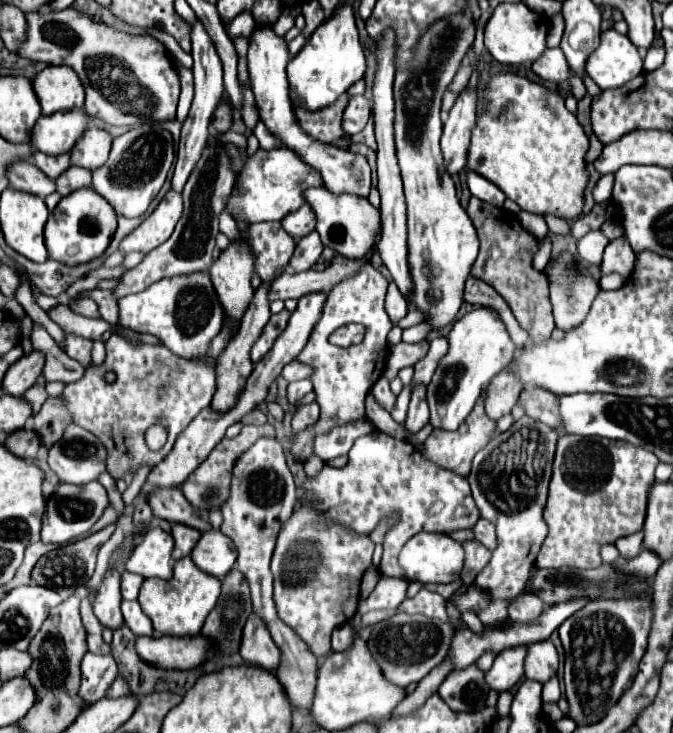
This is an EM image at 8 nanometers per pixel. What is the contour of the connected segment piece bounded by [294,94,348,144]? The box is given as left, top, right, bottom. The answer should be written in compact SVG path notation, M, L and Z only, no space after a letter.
M344 94L342 100L338 100L338 104L332 104L330 108L318 112L318 116L302 116L302 112L298 112L298 108L294 108L294 110L296 110L296 116L298 116L302 128L312 138L332 144L346 136L346 132L342 128L342 112L344 112L346 104L348 104L348 96Z

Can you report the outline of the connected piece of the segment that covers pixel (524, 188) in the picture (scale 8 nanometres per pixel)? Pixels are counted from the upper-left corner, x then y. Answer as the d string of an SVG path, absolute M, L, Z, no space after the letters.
M494 74L490 76L482 108L472 128L472 142L468 148L468 170L478 172L486 180L492 180L510 200L522 210L532 214L556 214L564 220L576 218L584 206L584 188L588 184L588 172L584 154L588 150L588 138L578 124L576 116L564 106L564 98L548 88L530 82L518 74Z

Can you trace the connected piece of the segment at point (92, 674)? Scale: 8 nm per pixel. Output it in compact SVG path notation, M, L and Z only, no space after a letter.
M86 652L82 660L82 698L98 702L104 698L106 688L114 682L118 666L112 654L94 654Z

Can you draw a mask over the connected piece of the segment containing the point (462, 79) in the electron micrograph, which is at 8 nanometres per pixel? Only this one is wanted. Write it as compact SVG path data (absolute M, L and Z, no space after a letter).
M466 66L464 69L459 69L453 78L452 83L447 88L448 90L459 94L464 90L472 74L471 66Z

